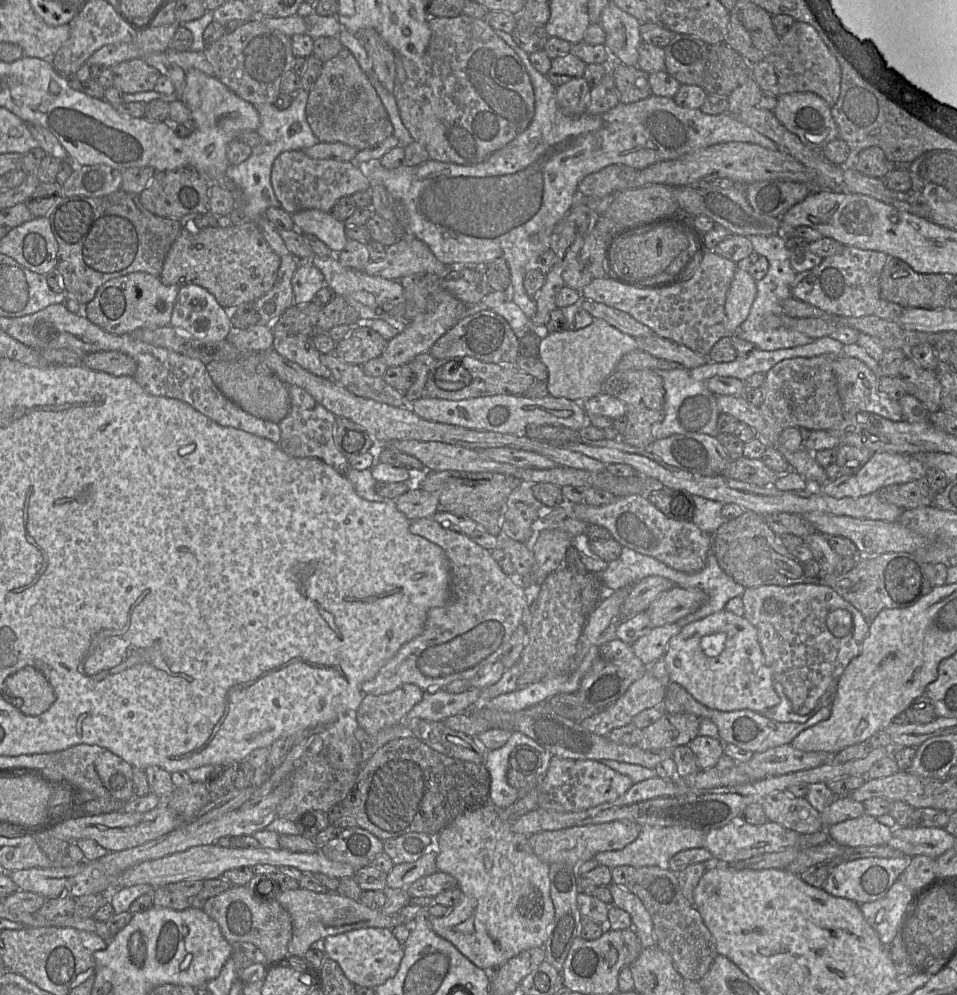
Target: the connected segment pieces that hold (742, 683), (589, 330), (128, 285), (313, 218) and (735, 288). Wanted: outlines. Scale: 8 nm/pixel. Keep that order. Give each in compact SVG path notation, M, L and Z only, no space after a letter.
M726 609L717 613L713 613L700 620L691 622L686 626L682 627L680 632L670 639L663 659L670 678L670 682L674 682L682 686L689 694L691 694L694 699L710 709L723 712L743 709L752 710L754 712L763 712L769 708L778 705L780 702L779 696L773 688L773 674L771 669L765 663L765 658L758 641L756 628L744 616L737 616Z
M599 318L581 329L549 333L541 340L538 356L548 369L549 396L581 403L597 396L602 393L603 383L615 371L619 361L637 349L637 340L633 336Z
M129 273L100 286L94 298L83 306L83 314L104 331L115 335L168 326L180 286L164 285L159 276L149 273Z
M308 209L291 214L295 228L303 235L311 234L324 242L335 254L344 249L348 238L344 221L336 219L330 212Z
M736 268L725 302L726 335L734 335L747 319L757 294L756 285L748 271Z

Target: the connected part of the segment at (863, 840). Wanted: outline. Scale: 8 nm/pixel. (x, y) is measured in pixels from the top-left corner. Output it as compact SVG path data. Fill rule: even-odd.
M862 815L826 829L830 841L845 847L888 845L894 829L880 823L877 818Z

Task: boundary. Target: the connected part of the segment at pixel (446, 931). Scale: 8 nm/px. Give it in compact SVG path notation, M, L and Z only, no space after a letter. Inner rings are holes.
M489 803L476 810L467 812L457 817L451 824L445 827L436 835L432 843L432 849L436 849L438 854L437 871L445 872L455 877L462 894L460 902L450 910L448 915L444 917L432 917L430 919L430 927L438 936L452 943L464 956L486 971L488 975L490 975L491 971L498 970L500 966L519 953L531 948L544 946L548 937L548 927L555 918L555 908L550 896L550 865L540 860L533 852L529 844L530 836L513 832L511 829L512 823L500 818L499 810L503 809L505 808L499 808Z

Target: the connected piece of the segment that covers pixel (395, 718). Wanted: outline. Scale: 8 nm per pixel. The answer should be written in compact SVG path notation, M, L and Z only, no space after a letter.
M403 684L381 695L366 694L354 712L358 727L371 736L398 724L423 698L423 691L414 684Z

